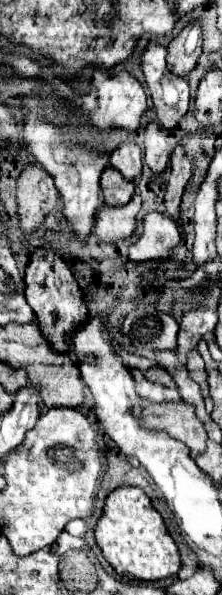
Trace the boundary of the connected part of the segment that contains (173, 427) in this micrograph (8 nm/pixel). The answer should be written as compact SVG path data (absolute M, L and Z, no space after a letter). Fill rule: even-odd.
M144 402L142 404L142 426L148 430L162 430L170 434L170 438L176 438L184 442L190 448L192 458L200 456L206 450L206 430L204 424L196 418L192 406L180 402L166 402L166 404L154 404Z

